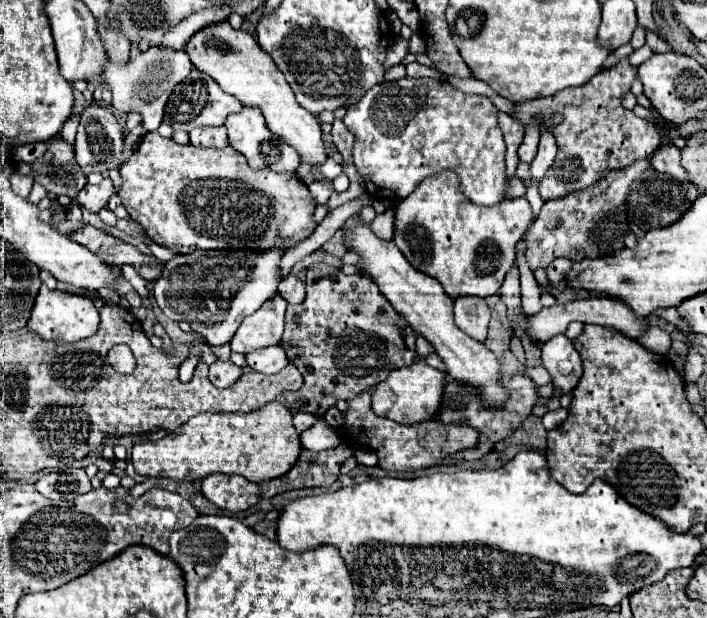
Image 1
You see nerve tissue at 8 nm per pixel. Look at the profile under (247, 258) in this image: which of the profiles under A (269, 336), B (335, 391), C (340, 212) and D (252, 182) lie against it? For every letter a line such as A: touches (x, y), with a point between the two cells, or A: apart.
A: touches (249, 315)
B: apart
C: touches (279, 261)
D: touches (250, 250)

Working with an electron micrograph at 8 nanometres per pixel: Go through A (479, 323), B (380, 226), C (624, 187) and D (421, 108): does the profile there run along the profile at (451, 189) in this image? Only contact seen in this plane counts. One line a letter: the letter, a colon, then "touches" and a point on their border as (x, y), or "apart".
A: touches (471, 295)
B: touches (394, 224)
C: touches (527, 229)
D: touches (459, 189)

